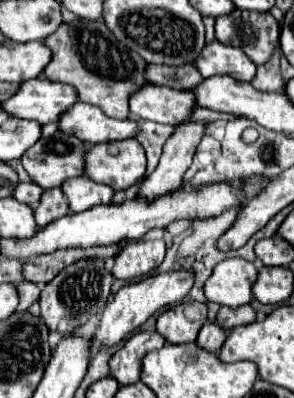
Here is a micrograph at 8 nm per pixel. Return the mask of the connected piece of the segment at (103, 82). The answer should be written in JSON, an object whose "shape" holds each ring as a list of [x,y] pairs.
{"shape":[[[78,20],[78,32],[76,24],[64,22],[52,36],[44,40],[44,44],[54,52],[52,62],[44,70],[46,78],[74,86],[80,102],[98,106],[108,116],[128,118],[128,98],[132,92],[138,92],[144,84],[148,84],[148,80],[144,80],[146,62],[138,52],[132,50],[128,60],[128,48],[120,44],[116,36],[112,36],[104,22]]]}

